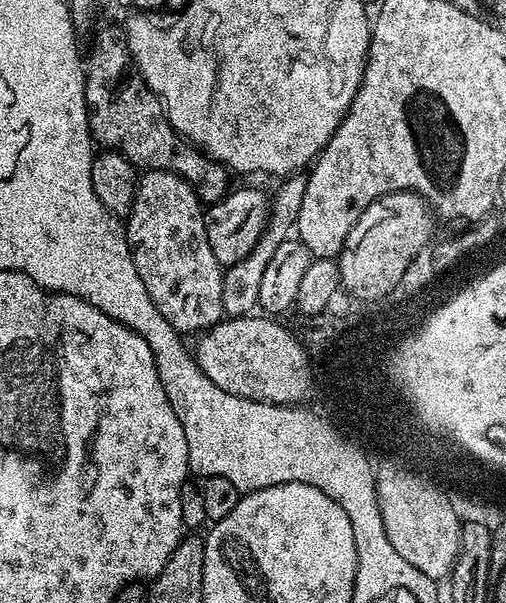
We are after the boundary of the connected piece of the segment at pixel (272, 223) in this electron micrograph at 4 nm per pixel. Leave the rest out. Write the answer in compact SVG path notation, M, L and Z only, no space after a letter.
M293 174L283 177L276 188L276 193L270 196L270 215L265 223L263 232L260 233L256 248L242 262L227 265L223 269L224 281L222 282L222 306L225 317L247 316L255 313L259 305L259 291L261 289L262 274L269 265L274 250L282 242L293 235L294 225L298 218L298 210L302 210L302 194L306 194L307 175Z

